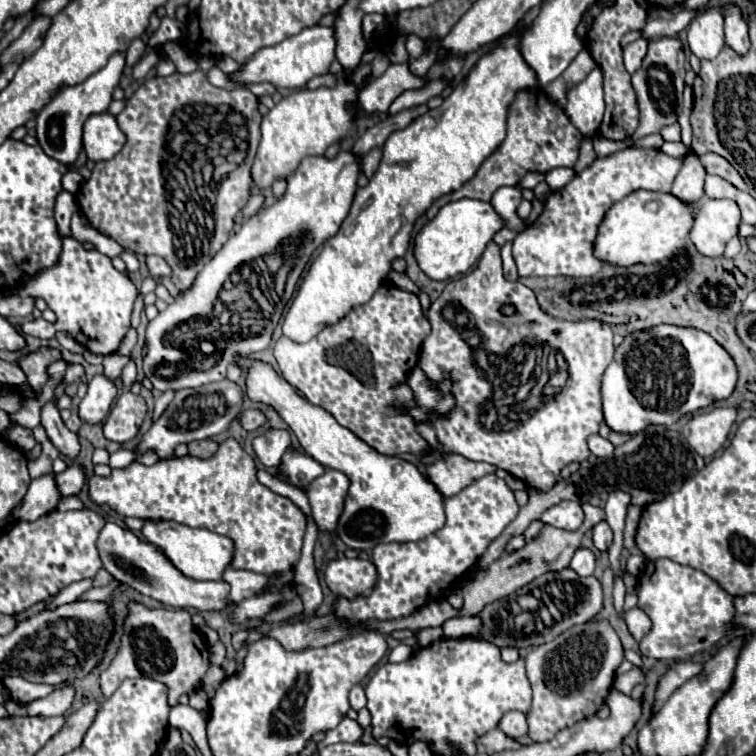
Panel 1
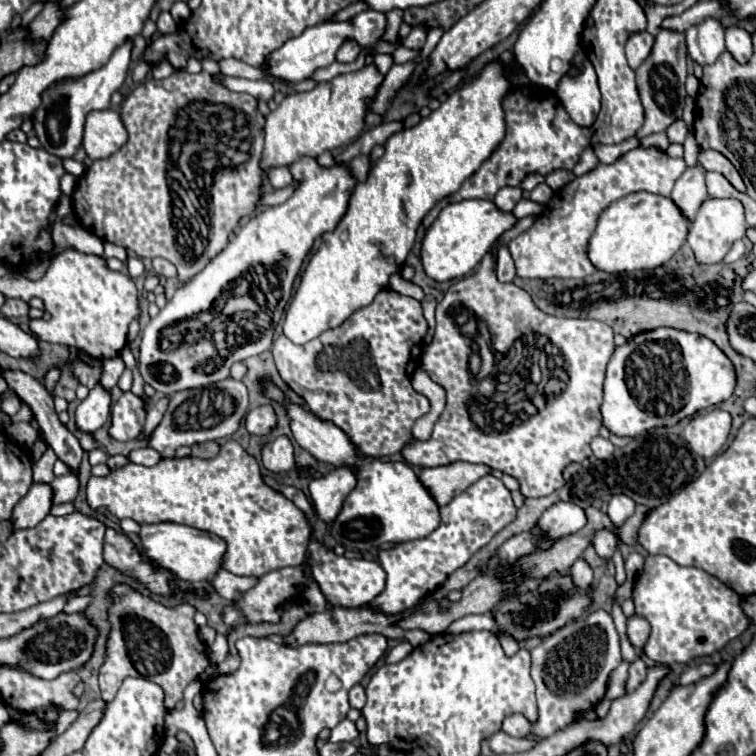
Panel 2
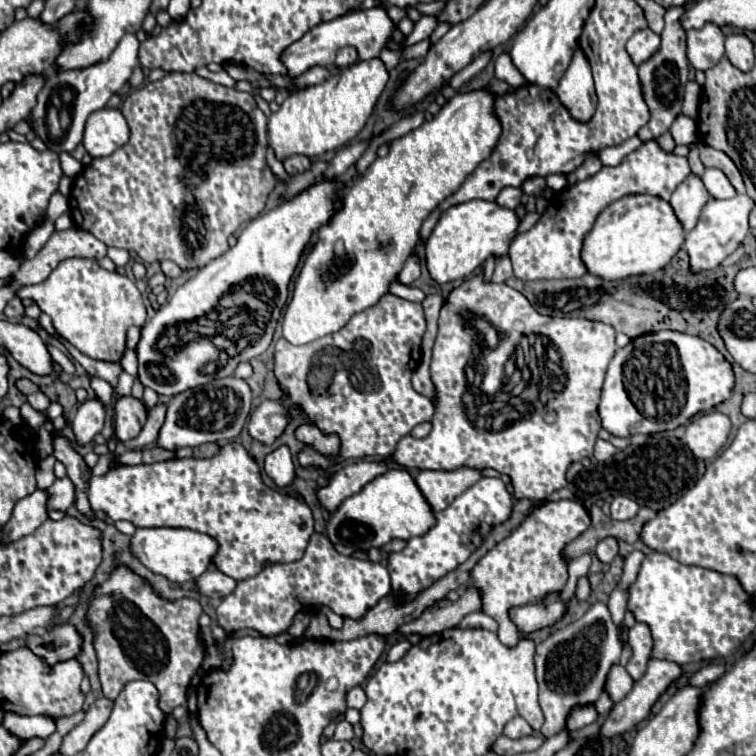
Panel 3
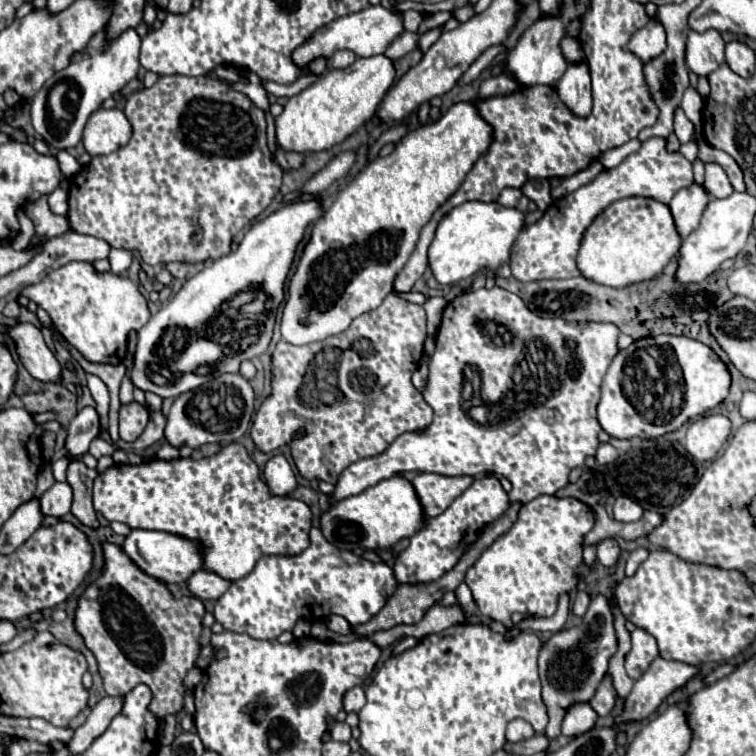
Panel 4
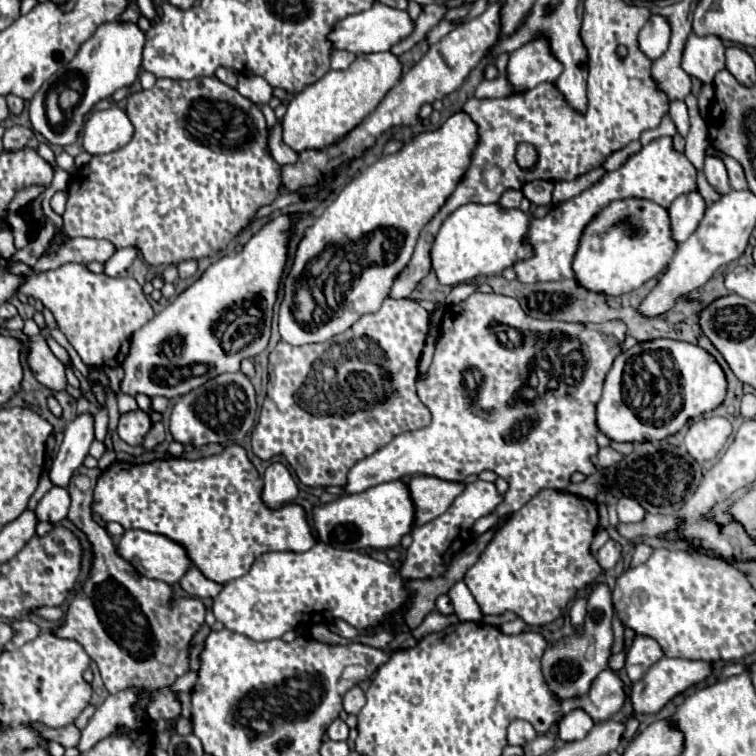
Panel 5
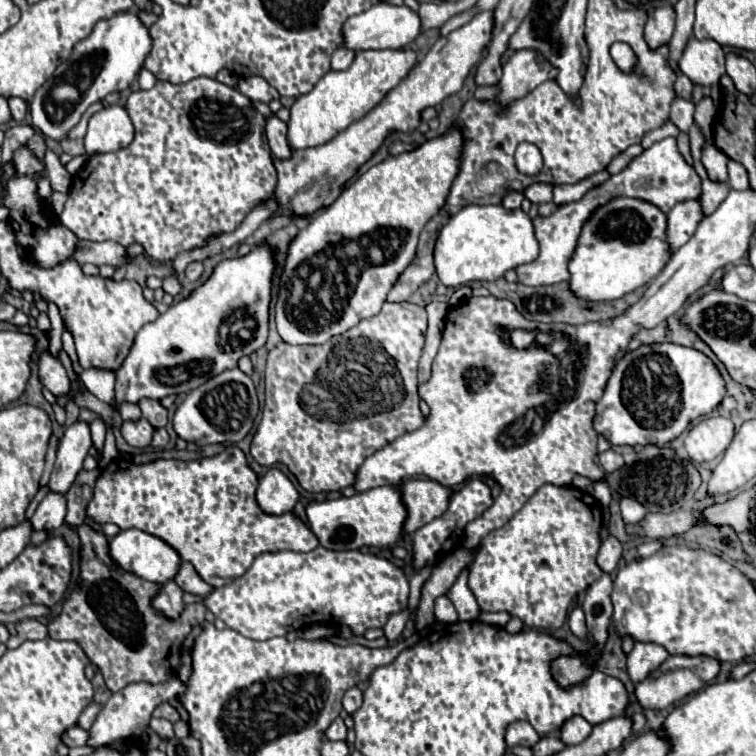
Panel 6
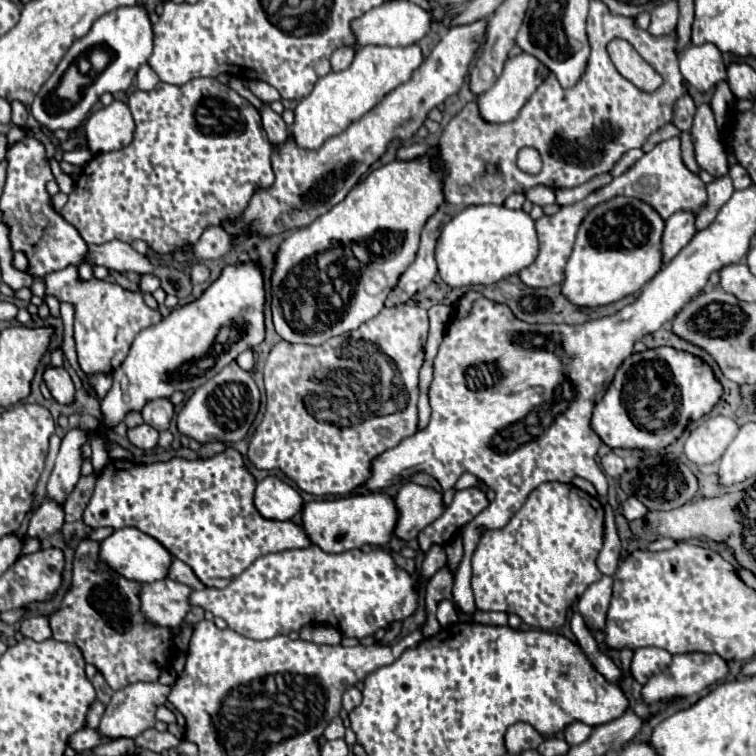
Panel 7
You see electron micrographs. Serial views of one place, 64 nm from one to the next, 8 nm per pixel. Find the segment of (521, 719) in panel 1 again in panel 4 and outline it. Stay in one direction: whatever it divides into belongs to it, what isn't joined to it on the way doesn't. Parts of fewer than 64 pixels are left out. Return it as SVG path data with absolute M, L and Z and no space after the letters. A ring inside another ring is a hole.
M516 718L506 728L506 740L508 742L520 742L520 740L530 738L530 736L534 736L534 730L532 730L532 726L526 720Z

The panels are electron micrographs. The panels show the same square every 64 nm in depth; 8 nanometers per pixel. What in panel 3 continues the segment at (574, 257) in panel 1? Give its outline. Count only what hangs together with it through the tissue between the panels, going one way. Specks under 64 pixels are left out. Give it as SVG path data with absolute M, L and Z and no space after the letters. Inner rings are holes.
M654 140L644 142L638 150L630 152L618 166L602 166L594 176L566 186L548 202L540 220L510 244L508 256L514 266L514 276L520 280L550 280L550 278L580 278L588 270L580 258L582 240L592 230L596 216L614 200L628 194L652 194L670 200L674 188L690 174L688 160L664 152Z

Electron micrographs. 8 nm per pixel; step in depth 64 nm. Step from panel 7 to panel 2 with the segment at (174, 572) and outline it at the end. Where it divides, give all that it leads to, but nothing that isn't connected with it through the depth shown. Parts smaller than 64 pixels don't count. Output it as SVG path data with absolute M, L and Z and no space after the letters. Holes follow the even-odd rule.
M224 568L218 570L216 578L210 582L210 586L220 594L224 596L228 602L234 602L238 600L244 592L248 592L250 588L254 588L258 582L258 578L254 576L236 576Z

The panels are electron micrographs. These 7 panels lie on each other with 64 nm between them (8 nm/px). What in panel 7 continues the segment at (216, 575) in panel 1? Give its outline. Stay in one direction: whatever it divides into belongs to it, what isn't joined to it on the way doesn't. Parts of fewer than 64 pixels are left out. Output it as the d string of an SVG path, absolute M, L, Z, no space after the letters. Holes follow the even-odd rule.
M122 528L122 530L116 530L112 536L108 536L106 540L102 540L100 558L118 574L122 574L130 580L142 582L142 584L164 580L168 576L168 568L174 560L174 556L156 538L140 532L138 528Z

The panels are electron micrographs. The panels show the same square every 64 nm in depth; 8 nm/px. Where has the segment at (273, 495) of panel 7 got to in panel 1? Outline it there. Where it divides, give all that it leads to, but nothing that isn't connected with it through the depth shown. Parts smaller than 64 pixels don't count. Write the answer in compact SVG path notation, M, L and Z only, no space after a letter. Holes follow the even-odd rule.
M270 428L268 432L264 432L252 440L252 448L254 448L256 456L260 458L260 462L264 466L274 466L274 468L280 464L280 458L288 446L290 446L288 430Z

